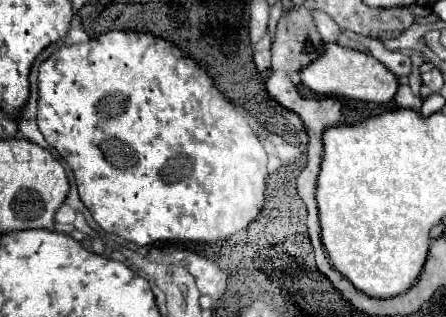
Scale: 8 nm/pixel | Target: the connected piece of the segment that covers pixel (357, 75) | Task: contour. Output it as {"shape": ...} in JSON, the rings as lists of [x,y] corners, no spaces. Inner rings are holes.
{"shape":[[[325,42],[323,48],[325,48],[323,54],[319,54],[317,60],[313,60],[307,68],[299,72],[301,82],[309,86],[313,92],[323,96],[343,96],[343,98],[365,100],[375,104],[389,104],[393,100],[399,88],[397,76],[389,72],[383,64],[379,64],[377,58],[353,48],[331,44],[331,42]]]}

